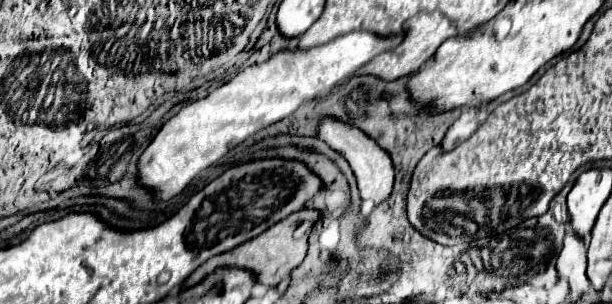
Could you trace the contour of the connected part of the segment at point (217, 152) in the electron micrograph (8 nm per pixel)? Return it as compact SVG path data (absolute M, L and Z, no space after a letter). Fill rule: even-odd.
M365 30L349 32L341 38L333 38L333 42L327 42L325 46L315 46L309 50L279 50L269 60L245 68L207 98L185 106L161 126L139 160L141 184L153 188L163 200L173 198L199 172L215 164L231 148L261 128L293 114L293 110L315 96L329 94L339 82L353 76L353 72L371 62L377 54L393 50L401 44L403 38L405 32L387 36Z

